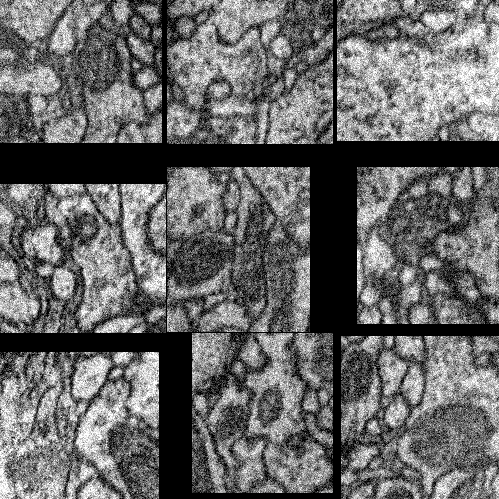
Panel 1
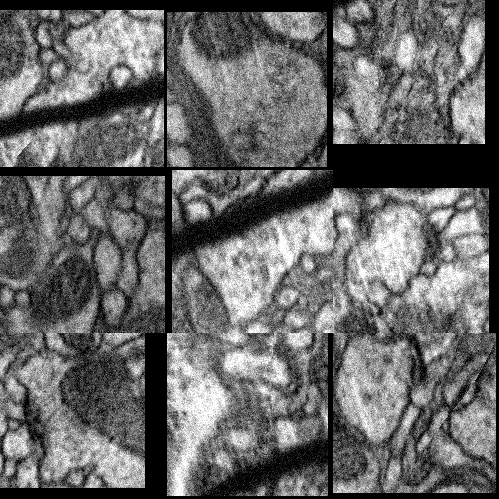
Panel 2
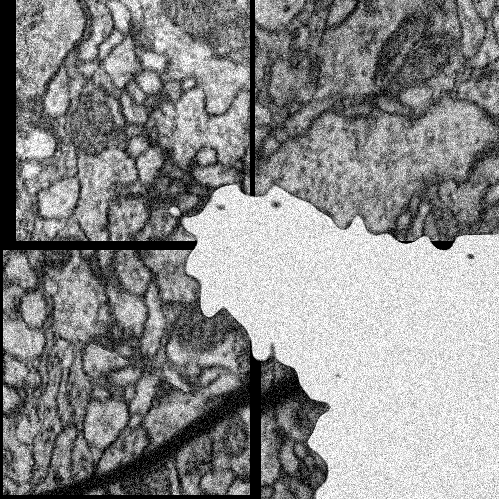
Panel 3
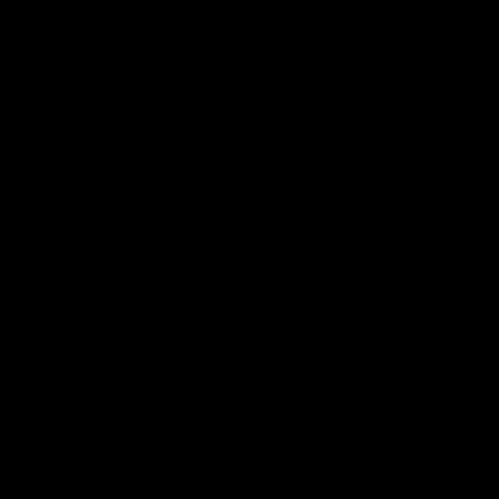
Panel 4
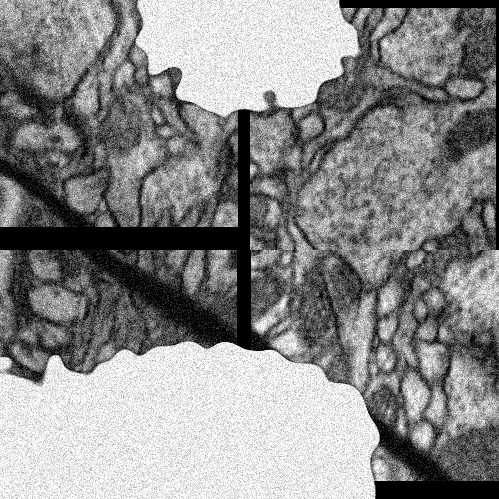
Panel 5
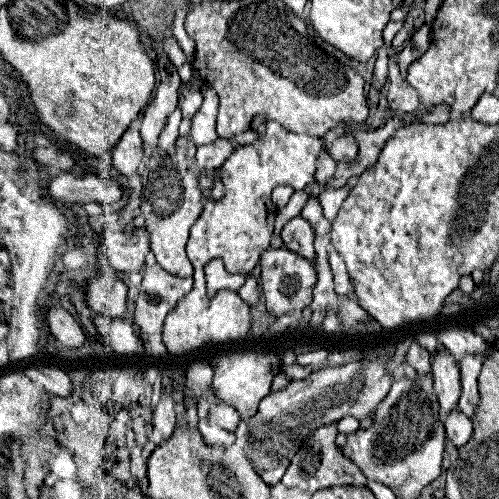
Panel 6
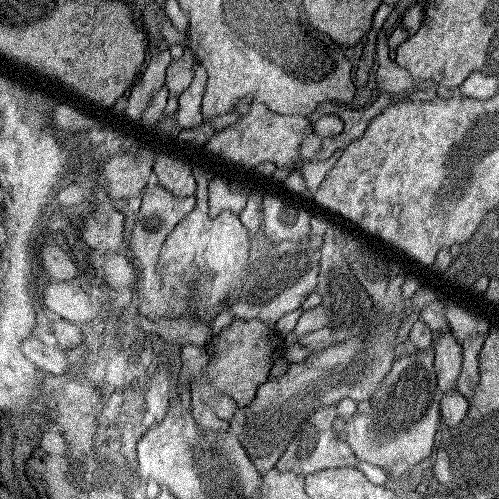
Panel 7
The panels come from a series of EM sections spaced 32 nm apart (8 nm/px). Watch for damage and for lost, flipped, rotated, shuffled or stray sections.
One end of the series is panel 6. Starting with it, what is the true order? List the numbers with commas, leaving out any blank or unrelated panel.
6, 7, 2, 5, 1, 3

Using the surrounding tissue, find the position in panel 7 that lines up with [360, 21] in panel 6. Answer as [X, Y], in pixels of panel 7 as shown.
[351, 7]

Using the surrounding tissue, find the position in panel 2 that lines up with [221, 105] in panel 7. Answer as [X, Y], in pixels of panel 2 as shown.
[57, 476]

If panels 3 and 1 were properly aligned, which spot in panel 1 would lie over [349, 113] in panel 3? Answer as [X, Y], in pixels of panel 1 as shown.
[376, 39]

